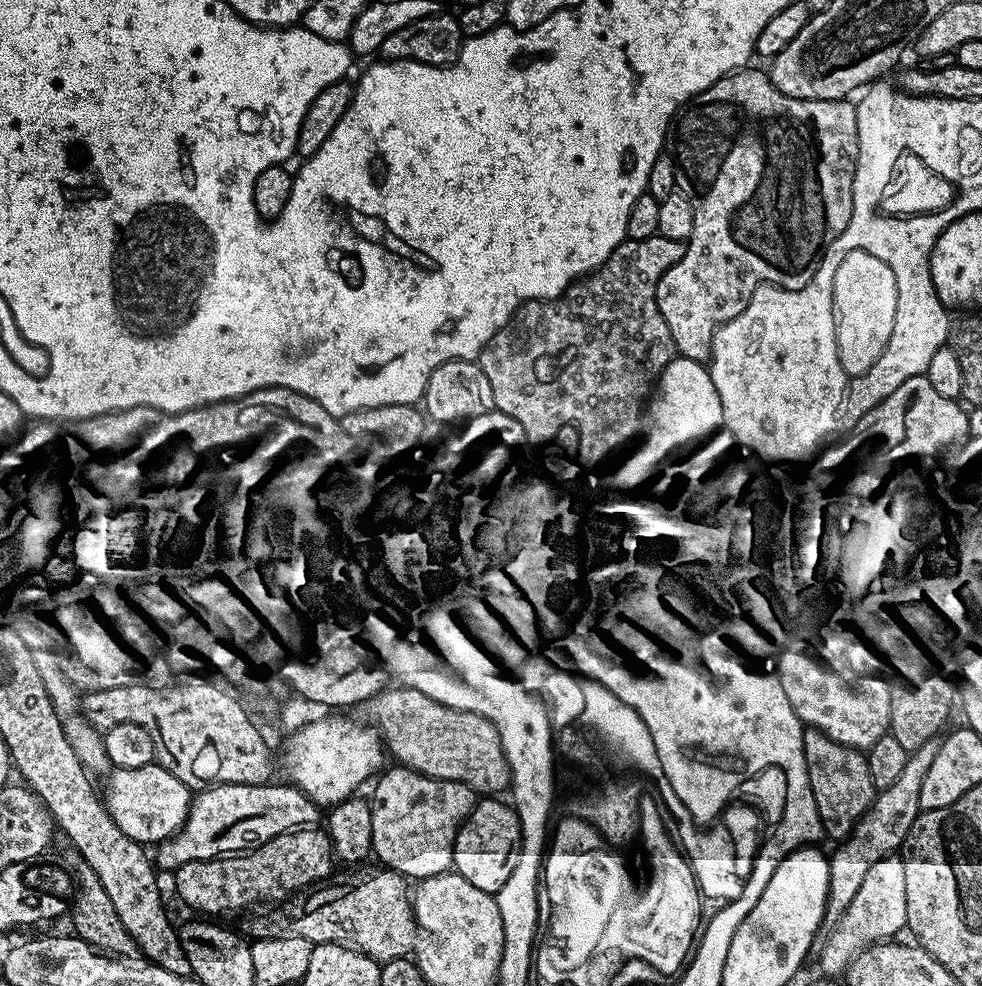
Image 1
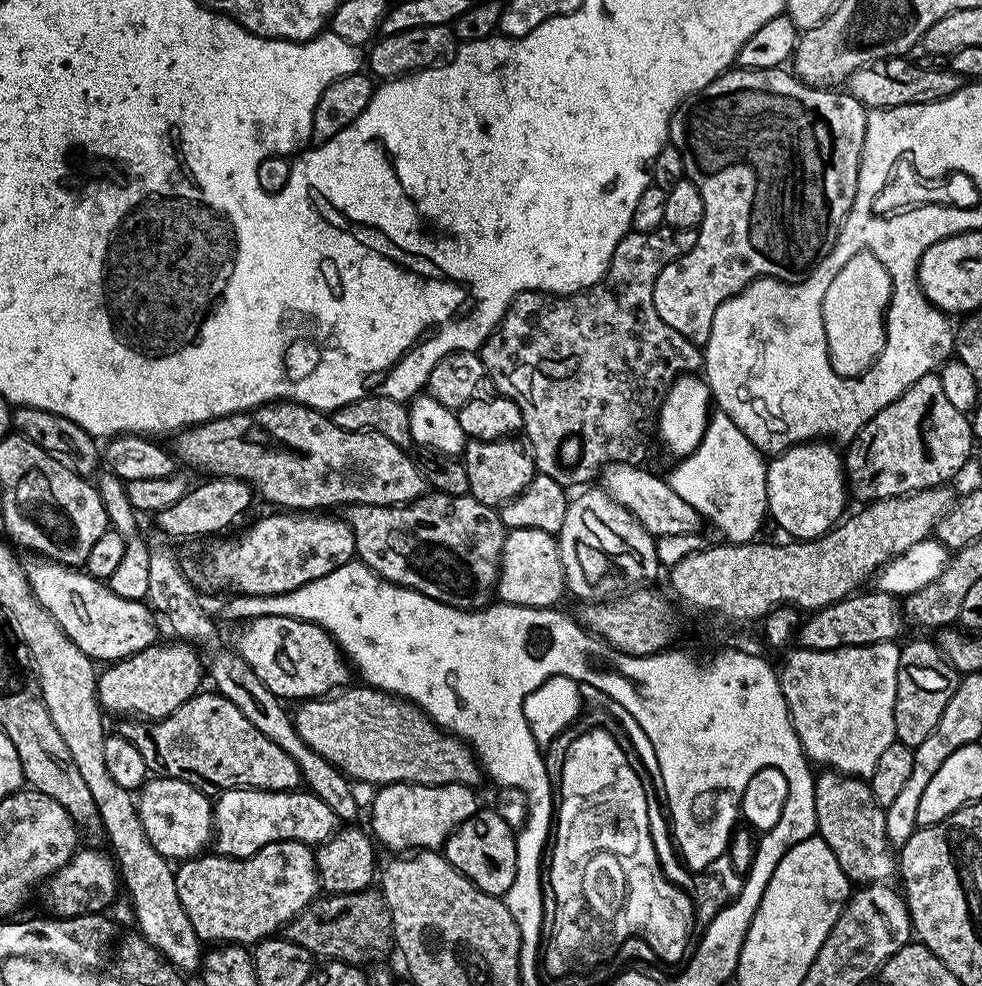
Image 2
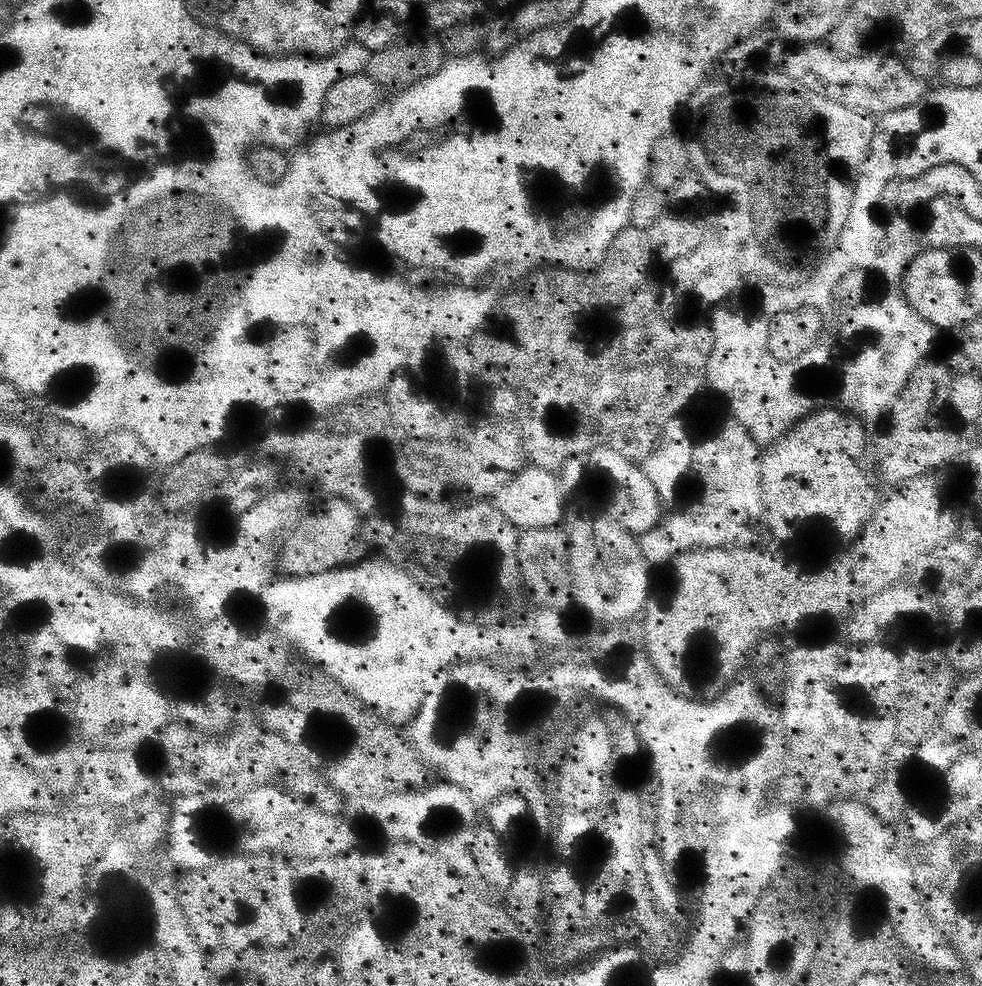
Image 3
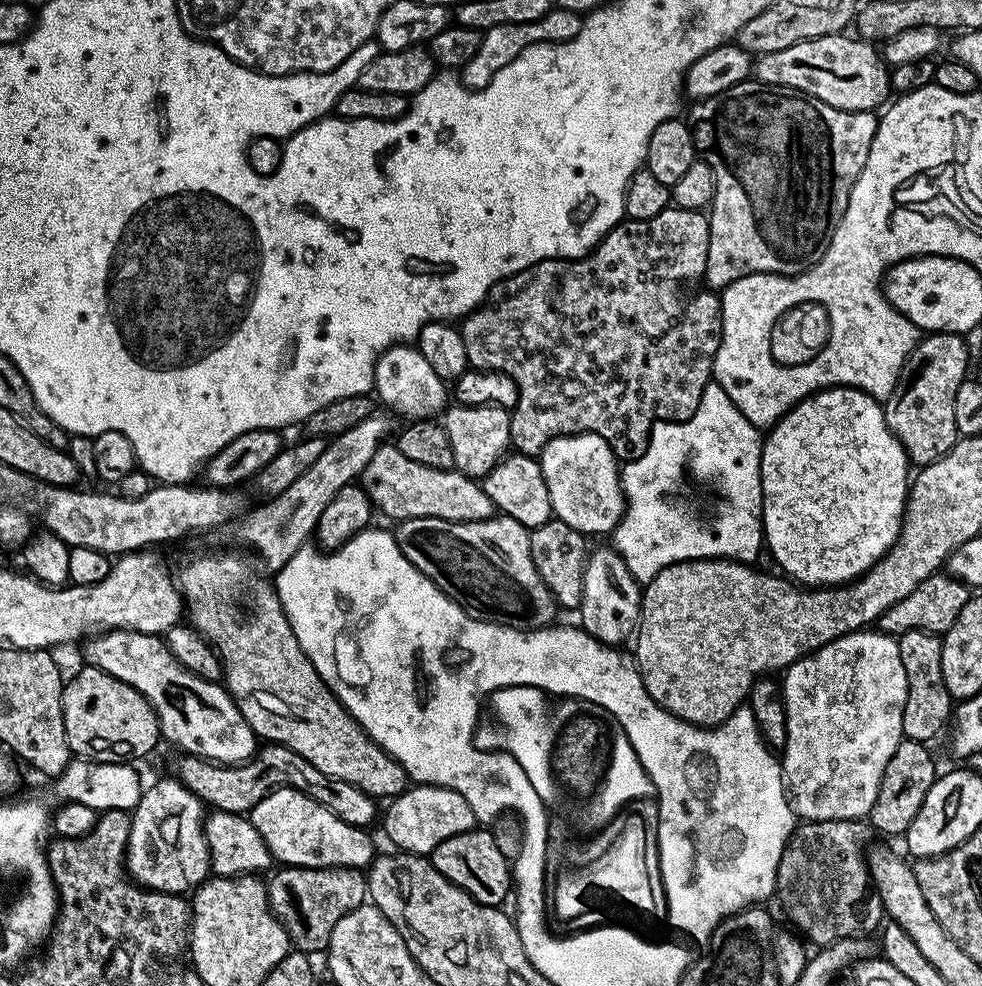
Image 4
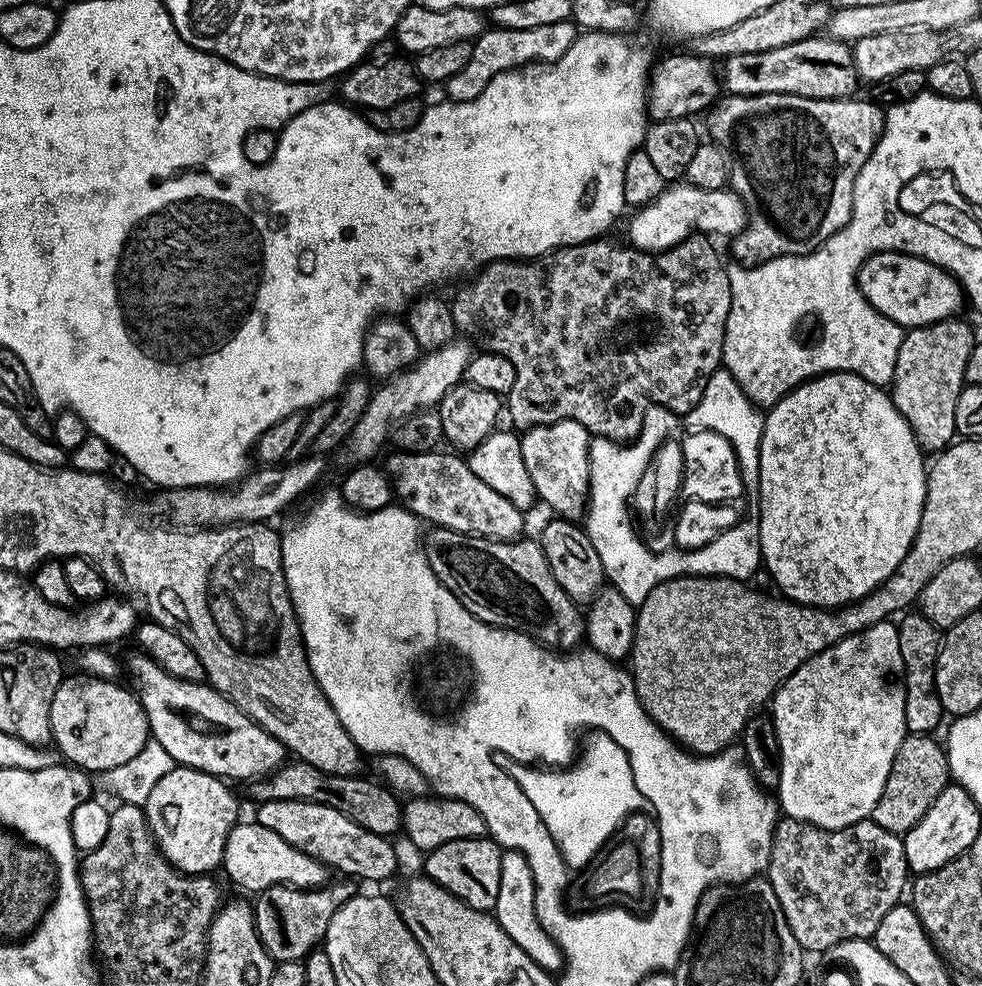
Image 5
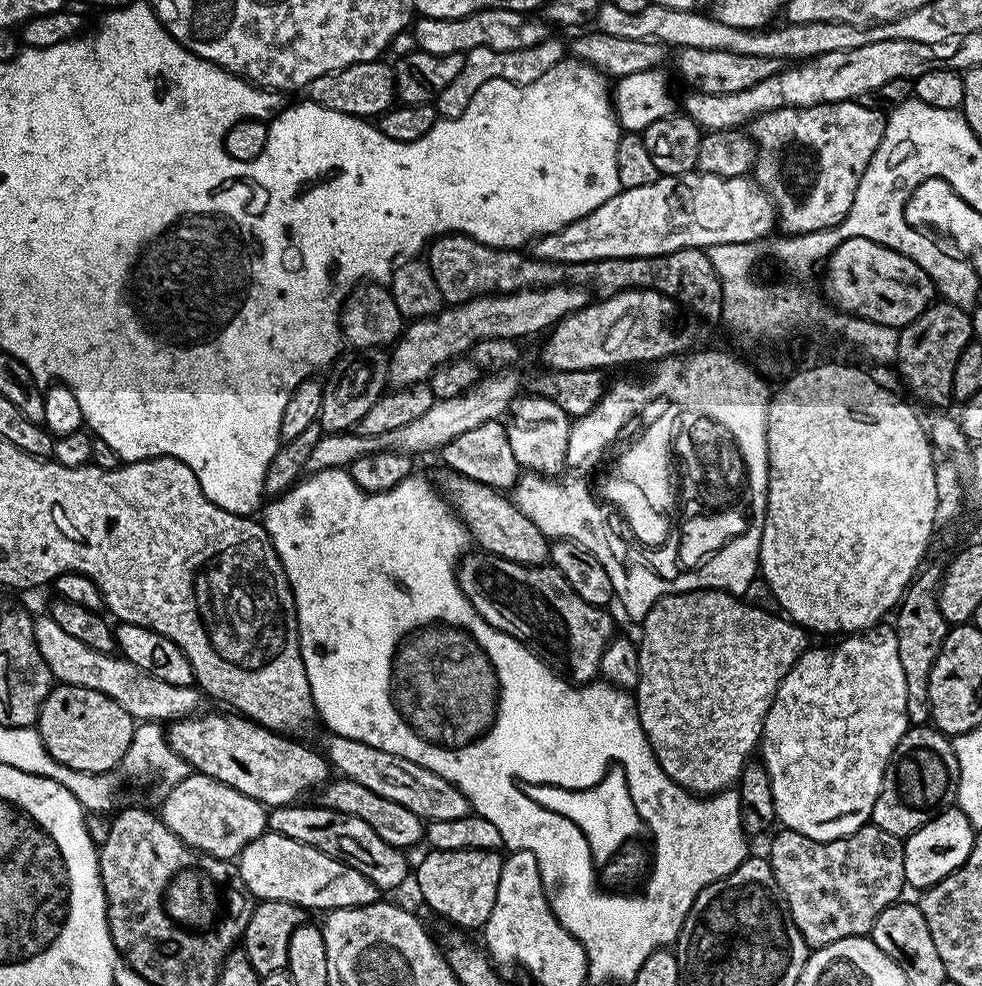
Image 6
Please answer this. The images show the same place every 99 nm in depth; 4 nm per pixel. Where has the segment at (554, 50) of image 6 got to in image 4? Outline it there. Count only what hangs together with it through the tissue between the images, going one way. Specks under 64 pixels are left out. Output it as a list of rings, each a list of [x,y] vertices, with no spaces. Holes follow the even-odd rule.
[[[552,7],[551,10],[538,22],[510,22],[506,26],[494,26],[490,30],[483,32],[478,46],[478,54],[462,70],[462,83],[470,89],[485,88],[492,80],[492,75],[502,66],[510,66],[526,46],[535,44],[565,44],[570,42],[582,30],[584,16],[574,10]]]

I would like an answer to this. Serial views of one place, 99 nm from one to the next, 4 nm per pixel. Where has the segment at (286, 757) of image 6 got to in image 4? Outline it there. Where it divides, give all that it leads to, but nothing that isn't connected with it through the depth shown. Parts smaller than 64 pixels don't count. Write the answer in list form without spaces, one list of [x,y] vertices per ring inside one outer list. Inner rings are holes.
[[[117,630],[97,634],[84,646],[83,663],[141,692],[160,719],[161,737],[177,744],[181,753],[201,756],[218,764],[243,764],[256,755],[258,737],[228,695],[227,687],[186,670],[160,636]]]

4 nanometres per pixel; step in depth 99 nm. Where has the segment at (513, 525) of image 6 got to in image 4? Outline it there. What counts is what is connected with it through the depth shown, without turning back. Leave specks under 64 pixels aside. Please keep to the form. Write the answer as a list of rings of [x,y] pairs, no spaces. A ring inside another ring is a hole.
[[[385,442],[378,450],[374,450],[374,458],[364,471],[368,478],[358,480],[361,488],[366,490],[373,509],[384,516],[389,516],[392,522],[409,520],[410,518],[442,518],[450,522],[478,522],[490,518],[494,509],[490,498],[486,494],[483,483],[479,480],[472,480],[466,474],[457,472],[455,468],[450,470],[434,470],[434,466],[422,466],[422,462],[413,462],[398,450],[395,443]]]

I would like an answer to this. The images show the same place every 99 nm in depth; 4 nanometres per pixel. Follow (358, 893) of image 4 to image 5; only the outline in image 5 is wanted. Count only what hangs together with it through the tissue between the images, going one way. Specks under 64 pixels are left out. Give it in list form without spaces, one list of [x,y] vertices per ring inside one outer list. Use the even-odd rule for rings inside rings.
[[[336,879],[320,888],[291,888],[288,884],[275,884],[255,897],[252,913],[258,938],[272,961],[303,961],[323,941],[330,918],[334,918],[343,904],[358,892],[351,879]]]

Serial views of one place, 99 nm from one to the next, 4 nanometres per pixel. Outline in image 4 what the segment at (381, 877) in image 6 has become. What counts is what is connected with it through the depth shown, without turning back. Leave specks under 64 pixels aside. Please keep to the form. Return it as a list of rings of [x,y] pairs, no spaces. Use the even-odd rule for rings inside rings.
[[[275,788],[250,813],[254,830],[262,834],[273,861],[293,868],[358,868],[367,869],[378,849],[365,829],[342,822],[326,806],[293,788]]]

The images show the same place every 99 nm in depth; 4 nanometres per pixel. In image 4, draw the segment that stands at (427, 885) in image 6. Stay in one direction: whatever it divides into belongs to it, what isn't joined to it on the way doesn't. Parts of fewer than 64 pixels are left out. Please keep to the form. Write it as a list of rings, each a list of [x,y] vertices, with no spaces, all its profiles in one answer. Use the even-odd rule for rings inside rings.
[[[477,826],[470,832],[462,834],[454,834],[454,838],[446,838],[446,842],[442,842],[431,853],[430,859],[434,867],[438,869],[442,875],[450,882],[454,882],[454,886],[458,886],[462,890],[466,890],[466,894],[470,894],[480,904],[503,905],[504,899],[509,899],[510,889],[514,884],[514,872],[510,867],[510,860],[504,857],[504,852],[500,849],[500,844],[488,832],[483,832],[483,827]]]

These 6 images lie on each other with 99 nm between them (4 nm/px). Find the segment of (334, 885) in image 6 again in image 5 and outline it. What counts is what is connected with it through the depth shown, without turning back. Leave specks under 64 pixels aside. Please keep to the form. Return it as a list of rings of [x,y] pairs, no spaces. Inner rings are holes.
[[[237,822],[226,838],[222,872],[240,888],[259,894],[275,884],[288,884],[291,888],[320,888],[329,883],[330,870],[314,858],[302,854],[290,842],[278,838],[274,830],[255,822]]]

